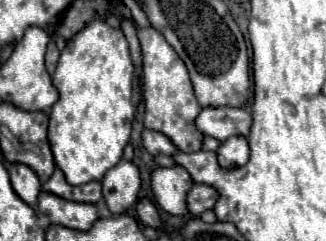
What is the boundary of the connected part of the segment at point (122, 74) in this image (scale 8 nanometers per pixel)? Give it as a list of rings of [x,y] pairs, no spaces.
[[[92,20],[62,50],[52,76],[60,98],[50,110],[48,140],[54,162],[64,172],[68,184],[78,186],[102,180],[122,160],[134,122],[134,106],[130,102],[132,72],[134,66],[124,34],[110,28],[104,20]]]

